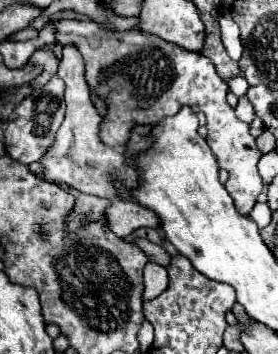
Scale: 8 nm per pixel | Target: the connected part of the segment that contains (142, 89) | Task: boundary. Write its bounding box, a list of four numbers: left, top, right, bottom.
[56,20,262,216]

